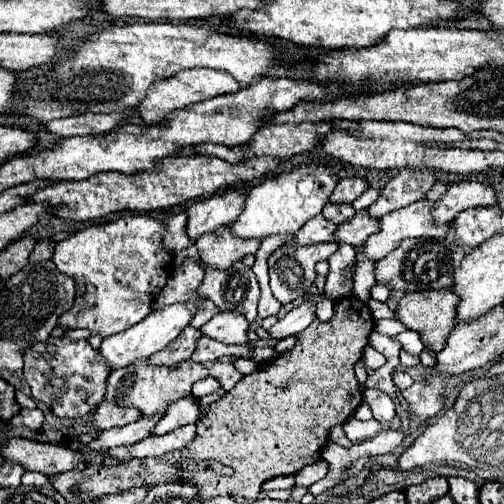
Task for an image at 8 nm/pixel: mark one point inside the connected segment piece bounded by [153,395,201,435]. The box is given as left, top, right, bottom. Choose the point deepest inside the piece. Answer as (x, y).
(186, 410)

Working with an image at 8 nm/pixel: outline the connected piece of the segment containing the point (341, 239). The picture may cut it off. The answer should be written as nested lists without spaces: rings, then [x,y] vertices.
[[[363,209],[363,211],[357,211],[349,223],[341,223],[335,237],[337,237],[337,243],[349,243],[357,247],[377,231],[379,231],[379,219],[371,219],[369,211]]]

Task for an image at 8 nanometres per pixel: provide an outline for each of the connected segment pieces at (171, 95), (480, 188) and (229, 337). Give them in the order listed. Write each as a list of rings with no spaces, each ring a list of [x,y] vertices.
[[[195,67],[193,71],[181,71],[173,75],[173,79],[161,79],[161,83],[155,83],[155,87],[149,89],[149,95],[145,95],[145,99],[137,107],[137,113],[145,121],[145,125],[155,125],[163,121],[163,117],[175,109],[183,109],[189,103],[213,99],[215,95],[233,93],[237,89],[241,89],[241,85],[233,77],[229,77],[225,71],[211,71],[205,67]]]
[[[479,181],[453,183],[443,199],[437,201],[433,217],[437,223],[451,223],[457,213],[471,207],[489,207],[497,203],[495,189]]]
[[[219,313],[201,327],[203,335],[233,345],[247,345],[247,329],[249,323],[241,313]]]

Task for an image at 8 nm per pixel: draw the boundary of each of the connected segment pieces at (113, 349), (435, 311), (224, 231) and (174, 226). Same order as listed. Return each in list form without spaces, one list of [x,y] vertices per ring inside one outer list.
[[[181,303],[163,307],[159,311],[151,311],[151,315],[147,315],[141,323],[129,327],[127,331],[121,331],[117,335],[105,337],[103,343],[101,343],[99,353],[107,359],[107,363],[109,363],[111,369],[131,365],[135,359],[145,359],[145,357],[151,357],[153,353],[165,349],[191,323],[191,319],[193,319],[191,311],[187,311],[187,307],[181,305]]]
[[[439,289],[439,291],[415,291],[415,293],[405,293],[405,297],[399,301],[397,307],[397,319],[417,331],[421,335],[421,341],[427,349],[439,353],[445,347],[445,339],[449,331],[455,327],[455,309],[459,305],[459,295],[453,293],[451,289]]]
[[[219,227],[209,235],[201,235],[197,239],[197,249],[201,251],[201,263],[215,269],[229,269],[235,261],[251,255],[259,249],[259,239],[237,239],[231,227]]]
[[[177,213],[169,219],[165,219],[165,225],[167,225],[167,233],[163,237],[163,245],[167,251],[171,253],[177,253],[181,249],[187,249],[191,247],[195,241],[189,239],[187,231],[185,231],[185,223],[187,223],[187,215],[185,213]]]

